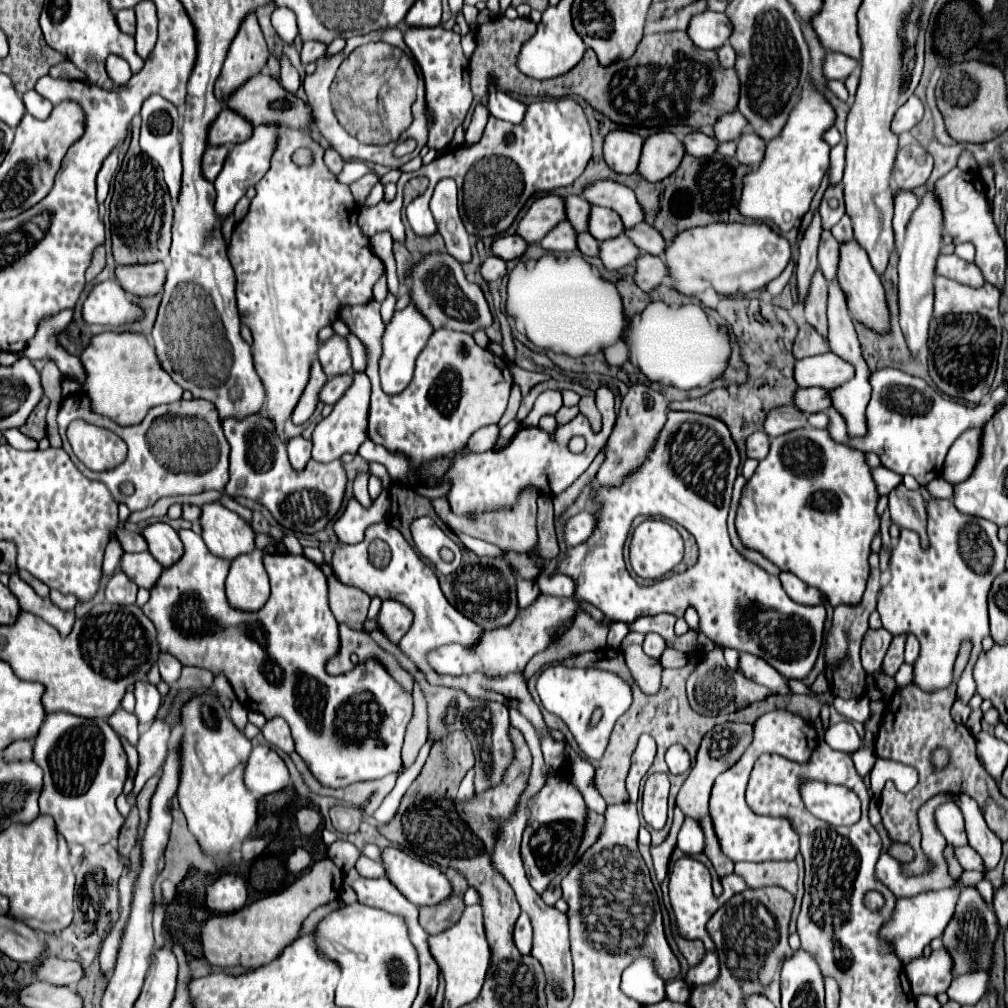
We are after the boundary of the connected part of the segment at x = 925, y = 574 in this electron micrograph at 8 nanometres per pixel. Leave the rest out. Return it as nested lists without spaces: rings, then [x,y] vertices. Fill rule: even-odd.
[[[952,500],[928,502],[928,548],[922,548],[920,538],[912,530],[900,532],[900,542],[892,550],[892,578],[878,596],[878,614],[882,626],[890,634],[914,634],[920,640],[920,656],[914,662],[914,684],[932,692],[946,688],[954,678],[954,664],[964,640],[972,642],[968,666],[960,674],[956,688],[958,700],[968,704],[976,694],[972,666],[982,652],[980,640],[988,636],[986,596],[992,580],[1004,572],[1006,544],[996,536],[998,526],[990,520],[960,514]]]

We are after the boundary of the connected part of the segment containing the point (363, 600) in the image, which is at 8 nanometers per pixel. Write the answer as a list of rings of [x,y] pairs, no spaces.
[[[328,564],[322,566],[322,570],[328,576],[328,588],[330,588],[330,610],[336,616],[338,622],[350,624],[352,628],[362,628],[366,614],[368,614],[368,602],[370,596],[364,594],[364,590],[354,586],[344,586],[336,580]]]

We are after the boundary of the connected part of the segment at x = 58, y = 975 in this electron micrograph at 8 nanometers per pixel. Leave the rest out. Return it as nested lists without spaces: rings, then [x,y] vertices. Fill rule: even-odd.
[[[48,956],[42,960],[42,966],[38,968],[38,978],[50,982],[50,984],[58,984],[58,986],[66,986],[72,984],[76,986],[82,978],[84,978],[84,968],[80,962],[74,960],[60,960],[54,956]]]

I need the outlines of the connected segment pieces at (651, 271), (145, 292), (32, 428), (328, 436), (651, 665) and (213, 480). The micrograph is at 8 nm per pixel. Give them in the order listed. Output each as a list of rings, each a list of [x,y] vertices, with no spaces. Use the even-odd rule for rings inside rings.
[[[644,254],[636,262],[636,284],[652,294],[660,284],[668,282],[668,266],[664,266],[664,260],[652,254]]]
[[[162,262],[138,264],[138,266],[116,266],[116,278],[126,292],[138,296],[154,296],[164,290],[166,266]]]
[[[44,396],[40,400],[40,404],[36,406],[36,410],[30,414],[28,422],[20,428],[22,434],[34,438],[34,440],[42,440],[46,436],[46,412],[48,412],[48,404],[50,400]]]
[[[354,372],[354,384],[348,392],[336,402],[332,414],[316,424],[312,432],[312,460],[316,462],[332,462],[340,458],[344,452],[356,452],[358,446],[368,438],[368,402],[370,402],[370,380],[364,372]]]
[[[630,646],[624,650],[625,662],[630,669],[636,684],[646,694],[658,694],[660,678],[662,678],[662,664],[656,658],[650,658],[642,652],[642,646]]]
[[[72,394],[66,396],[60,404],[58,412],[58,426],[60,426],[60,436],[64,440],[64,450],[72,458],[74,466],[90,480],[98,480],[108,486],[116,502],[126,504],[132,512],[134,510],[144,510],[148,506],[154,506],[156,500],[164,496],[182,496],[182,494],[198,494],[204,490],[218,490],[222,492],[224,486],[228,484],[228,452],[230,446],[222,434],[222,424],[216,414],[216,406],[208,400],[180,400],[174,404],[162,404],[154,406],[148,410],[144,420],[134,426],[120,426],[112,422],[110,418],[102,418],[102,414],[96,414],[88,402],[88,398],[74,398]],[[82,418],[90,424],[102,426],[118,434],[126,444],[128,444],[128,456],[126,462],[120,464],[114,470],[108,472],[92,472],[82,466],[82,462],[74,456],[70,444],[66,442],[66,428],[72,420]],[[130,480],[134,484],[134,494],[132,496],[122,496],[118,486],[122,482]]]

